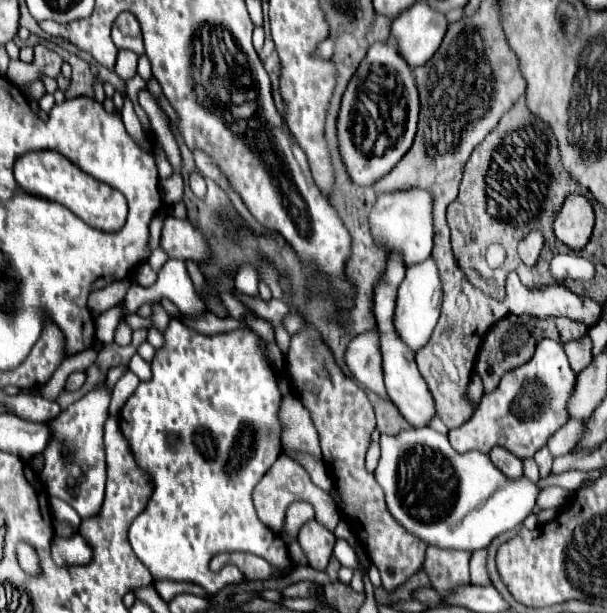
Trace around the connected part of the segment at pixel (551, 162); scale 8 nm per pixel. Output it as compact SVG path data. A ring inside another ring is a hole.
M520 98L498 122L498 126L486 136L486 140L482 144L478 144L470 156L470 160L466 162L464 168L464 178L460 184L460 194L458 198L450 204L448 208L448 226L452 230L452 250L454 250L454 258L456 264L460 266L460 270L466 274L466 278L470 278L470 284L486 294L488 286L484 280L480 280L478 270L482 270L484 278L496 276L498 278L498 292L504 292L504 284L506 284L506 276L510 270L518 270L520 280L528 286L528 288L542 288L542 286L554 286L556 280L550 276L548 270L548 262L538 262L534 268L526 268L520 264L516 248L518 242L524 238L524 234L528 234L534 228L552 228L552 222L556 218L556 214L560 212L566 196L570 194L586 194L590 198L590 194L578 184L574 182L568 172L564 170L562 162L560 162L560 154L558 154L558 144L556 138L550 130L550 140L548 140L548 126L538 120L536 116L530 114L530 110L526 108L524 98ZM496 148L500 148L502 154L516 154L514 160L510 158L508 164L524 164L524 174L530 174L530 180L524 178L524 186L518 190L518 198L516 202L510 198L510 210L502 210L502 218L494 218L488 214L488 204L486 204L486 174L492 162L492 154L496 152ZM498 242L504 248L510 248L510 256L508 262L504 264L504 268L500 270L490 270L486 266L484 260L484 250L492 244Z

